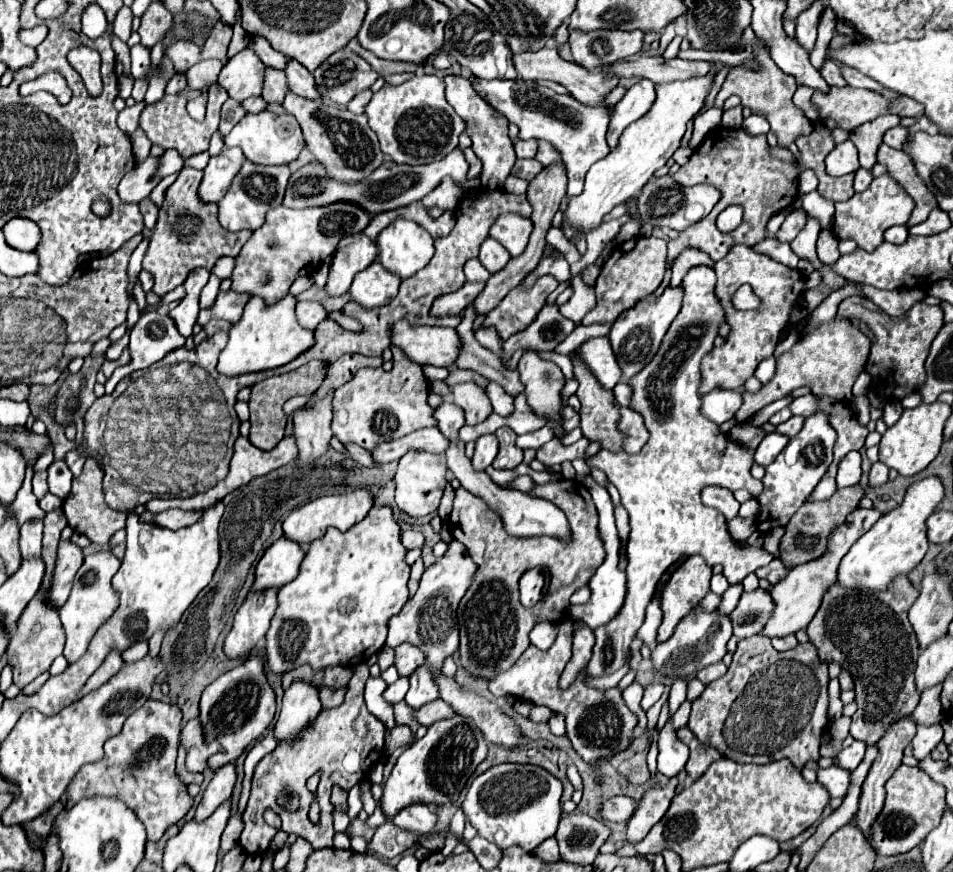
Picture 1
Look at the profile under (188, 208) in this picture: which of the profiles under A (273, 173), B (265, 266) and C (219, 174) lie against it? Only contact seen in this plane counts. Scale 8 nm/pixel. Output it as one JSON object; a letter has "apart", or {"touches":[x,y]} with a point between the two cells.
{"A":{"touches":[224,227]},"B":{"touches":[244,244]},"C":{"touches":[198,188]}}

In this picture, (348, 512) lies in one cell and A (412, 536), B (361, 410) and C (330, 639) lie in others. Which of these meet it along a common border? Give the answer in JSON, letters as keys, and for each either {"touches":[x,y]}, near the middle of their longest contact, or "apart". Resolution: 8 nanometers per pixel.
{"A":"apart","B":"apart","C":{"touches":[339,529]}}

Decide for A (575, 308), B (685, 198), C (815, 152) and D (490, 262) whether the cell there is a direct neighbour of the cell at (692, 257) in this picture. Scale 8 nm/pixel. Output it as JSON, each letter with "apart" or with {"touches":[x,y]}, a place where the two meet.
{"A":"apart","B":"apart","C":{"touches":[685,250]},"D":"apart"}

